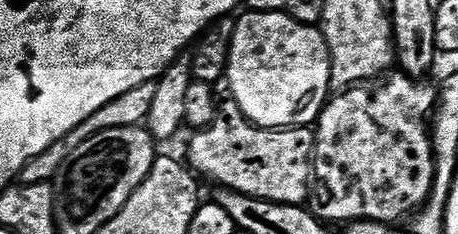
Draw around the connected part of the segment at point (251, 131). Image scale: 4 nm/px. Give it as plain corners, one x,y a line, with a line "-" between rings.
225,99
219,102
214,123
191,136
187,160
201,178
210,177
223,188
263,201
304,205
309,200
314,184
312,155
316,151
316,135
311,128
262,129
244,118
236,101

